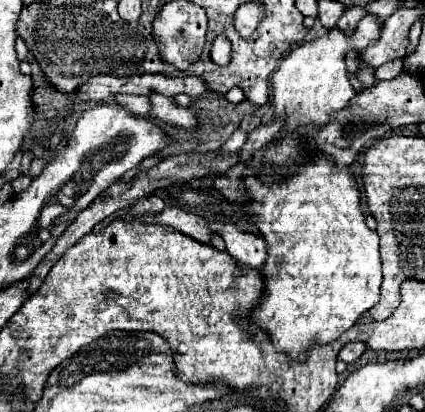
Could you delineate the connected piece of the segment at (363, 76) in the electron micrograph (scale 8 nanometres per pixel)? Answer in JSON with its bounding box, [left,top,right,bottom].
[354,57,378,91]

